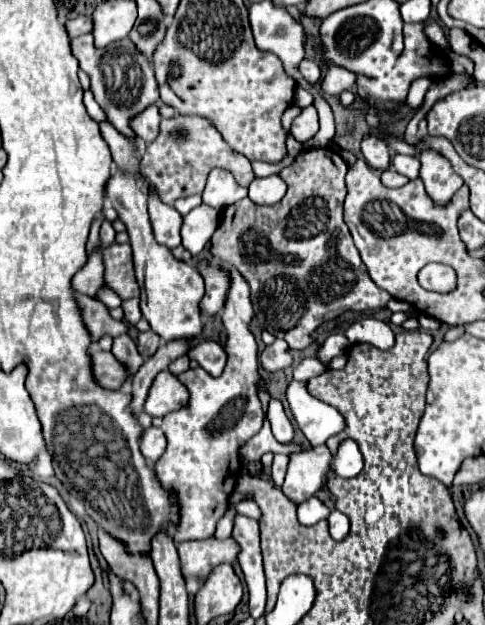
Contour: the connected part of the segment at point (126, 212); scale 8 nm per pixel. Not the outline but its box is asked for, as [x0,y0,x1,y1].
[107,171,203,341]

